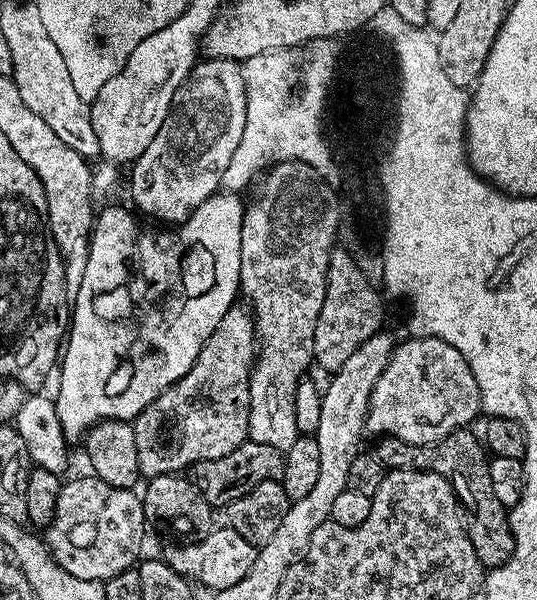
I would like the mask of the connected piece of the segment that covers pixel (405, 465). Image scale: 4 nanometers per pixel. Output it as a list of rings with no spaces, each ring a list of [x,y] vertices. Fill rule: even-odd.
[[[459,427],[431,445],[413,445],[386,435],[379,440],[382,442],[376,448],[376,456],[387,470],[421,469],[443,477],[453,487],[461,508],[468,514],[468,532],[476,555],[482,560],[483,566],[497,567],[505,565],[506,560],[514,556],[514,536],[510,530],[508,510],[502,506],[500,499],[496,499],[496,495],[492,495],[488,450],[479,434],[470,431],[469,428]]]

